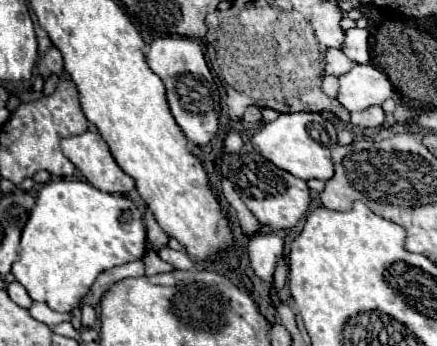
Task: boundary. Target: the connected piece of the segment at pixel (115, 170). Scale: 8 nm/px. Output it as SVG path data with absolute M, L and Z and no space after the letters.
M96 129L62 139L60 149L96 189L120 195L126 195L134 189L134 179L118 167L108 151L108 145Z

